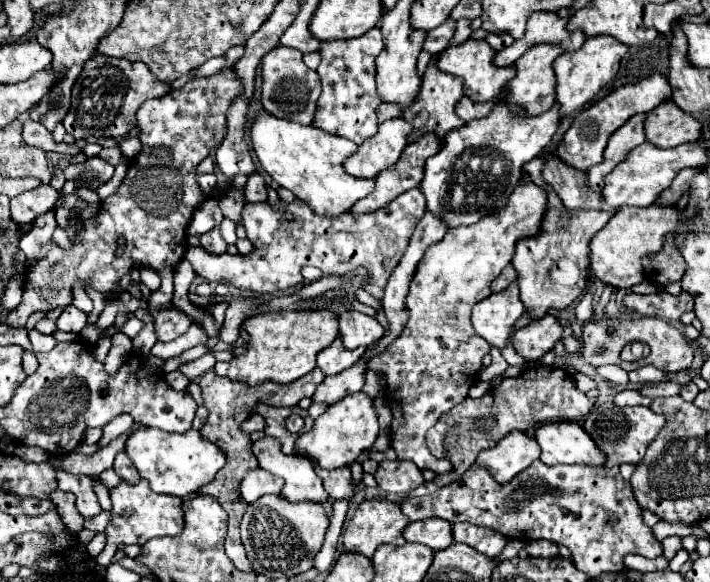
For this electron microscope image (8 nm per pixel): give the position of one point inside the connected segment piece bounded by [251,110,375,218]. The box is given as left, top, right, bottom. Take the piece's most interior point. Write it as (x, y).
(303, 159)

